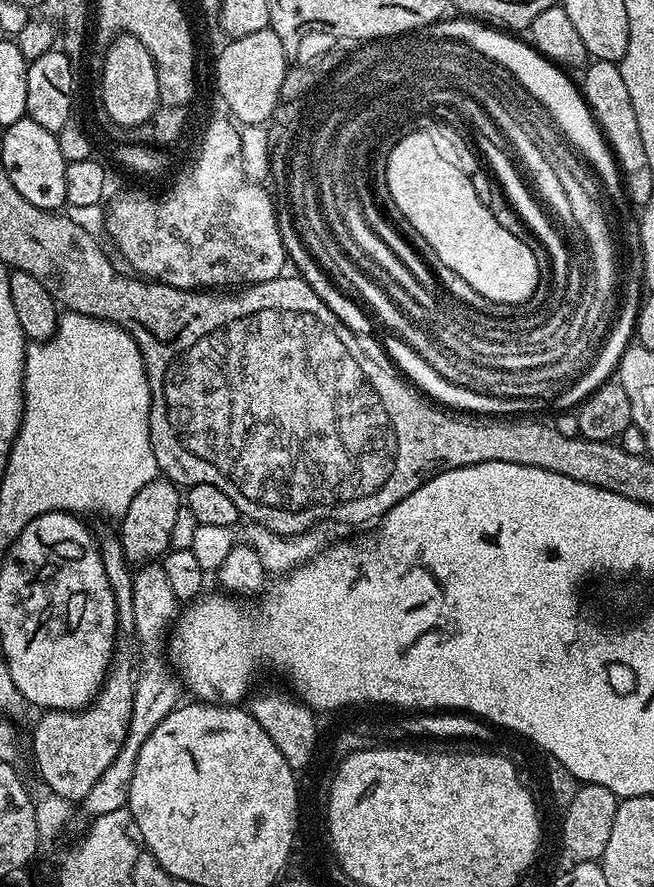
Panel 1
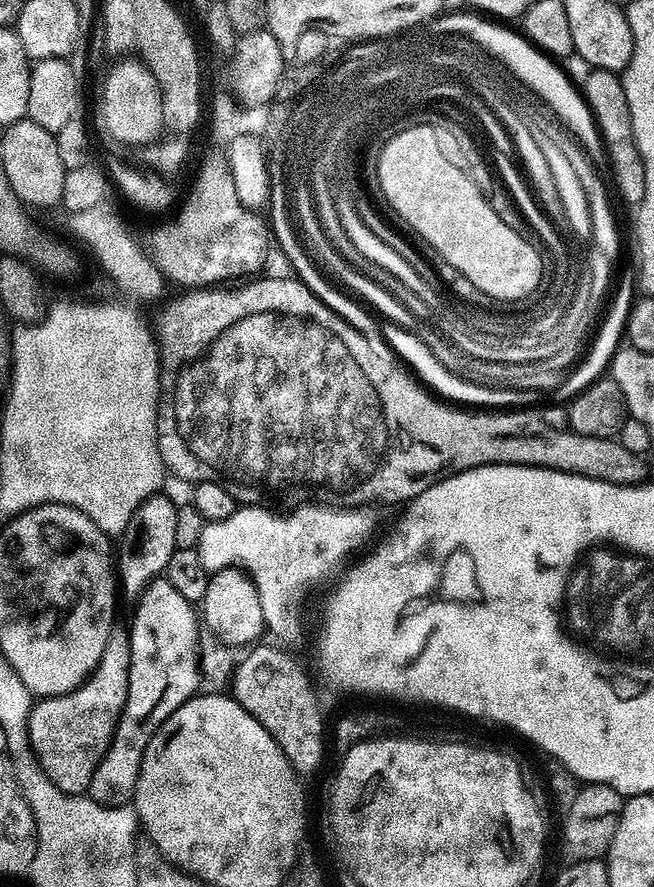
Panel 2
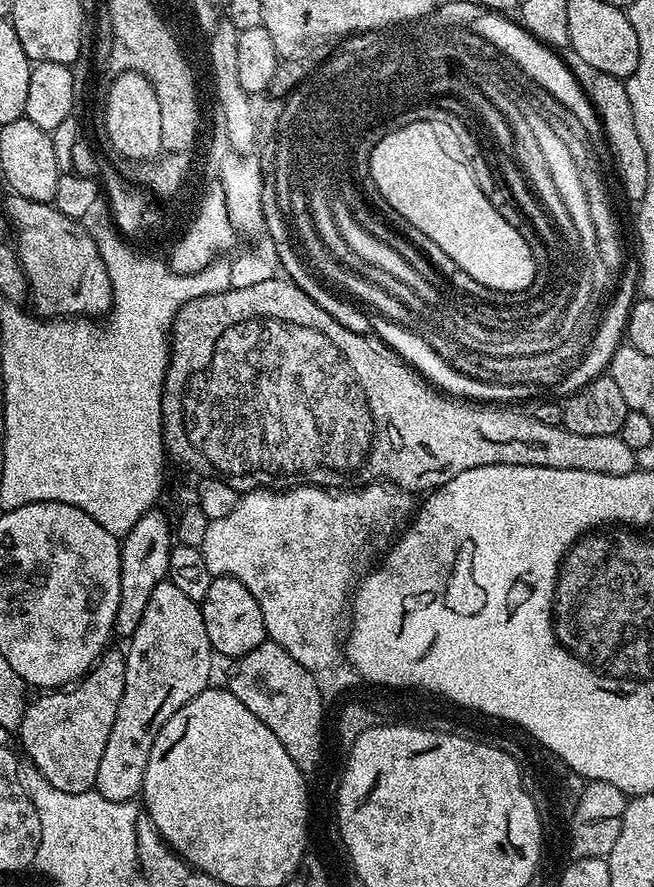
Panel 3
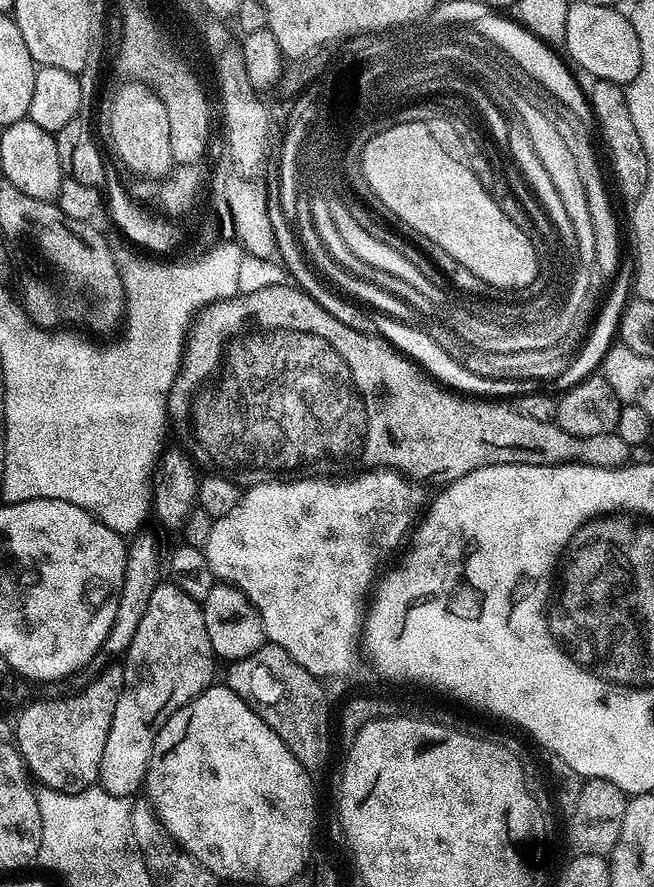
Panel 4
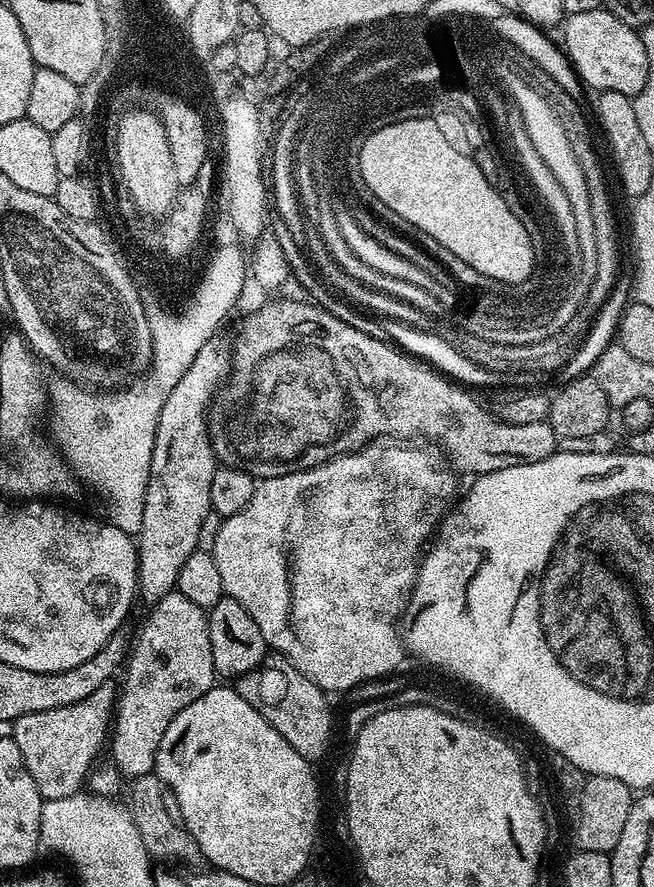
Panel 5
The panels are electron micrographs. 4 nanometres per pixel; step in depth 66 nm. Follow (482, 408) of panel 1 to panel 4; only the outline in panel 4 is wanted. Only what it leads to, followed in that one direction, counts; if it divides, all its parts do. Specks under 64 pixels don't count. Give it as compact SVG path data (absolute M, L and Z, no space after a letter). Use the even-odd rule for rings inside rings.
M381 315L378 320L378 332L383 339L387 340L397 352L403 352L409 360L420 365L433 380L439 382L443 387L449 390L455 390L460 394L467 394L472 398L515 398L534 394L538 390L538 384L535 380L499 380L498 378L482 378L480 372L470 370L462 366L438 342L434 337L430 337L423 327L411 328L408 324L403 324L402 319L395 315Z

